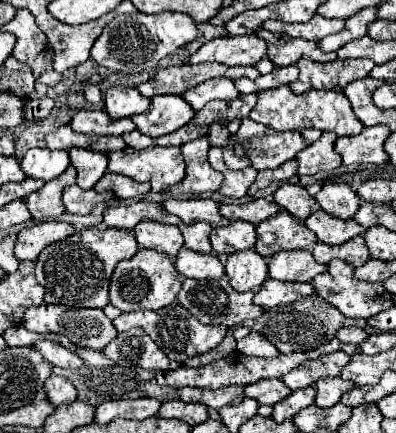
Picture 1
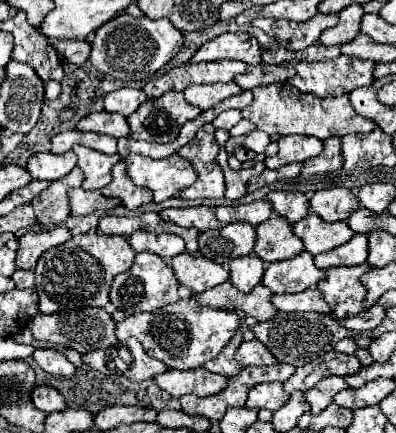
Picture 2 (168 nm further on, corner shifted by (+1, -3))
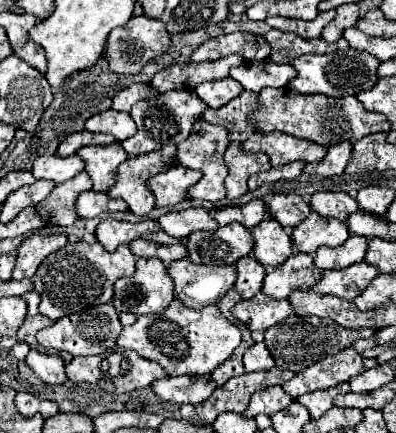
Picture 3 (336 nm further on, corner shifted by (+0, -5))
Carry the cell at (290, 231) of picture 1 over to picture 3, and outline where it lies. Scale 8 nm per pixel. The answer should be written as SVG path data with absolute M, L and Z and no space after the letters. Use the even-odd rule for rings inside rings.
M265 218L251 230L255 238L253 256L267 268L275 268L283 264L293 254L293 242L285 228L273 218Z

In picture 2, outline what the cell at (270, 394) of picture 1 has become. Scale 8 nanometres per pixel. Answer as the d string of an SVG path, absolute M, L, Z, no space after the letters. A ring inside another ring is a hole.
M262 382L258 386L254 386L248 394L246 406L248 408L266 408L266 410L278 410L288 402L288 394L284 392L280 382Z

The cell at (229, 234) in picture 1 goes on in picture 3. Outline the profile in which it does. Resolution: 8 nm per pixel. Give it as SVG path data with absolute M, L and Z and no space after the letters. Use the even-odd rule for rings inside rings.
M227 224L209 232L193 232L185 246L191 262L225 266L251 254L253 236L243 224Z

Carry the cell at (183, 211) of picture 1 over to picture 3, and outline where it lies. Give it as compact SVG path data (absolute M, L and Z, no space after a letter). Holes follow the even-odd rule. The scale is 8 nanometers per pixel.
M187 208L181 212L169 212L163 214L157 222L163 228L163 232L175 238L187 238L191 232L213 230L219 226L205 208Z

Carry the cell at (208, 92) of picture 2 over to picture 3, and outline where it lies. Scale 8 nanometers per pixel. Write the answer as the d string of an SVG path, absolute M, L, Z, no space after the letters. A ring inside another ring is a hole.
M223 78L223 80L211 80L203 82L195 88L195 94L213 110L225 106L233 98L237 98L243 92L243 86L233 80L233 78Z

